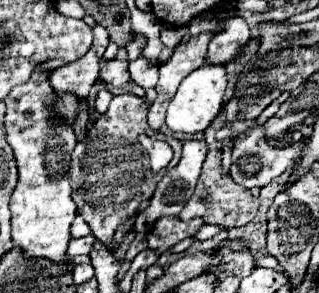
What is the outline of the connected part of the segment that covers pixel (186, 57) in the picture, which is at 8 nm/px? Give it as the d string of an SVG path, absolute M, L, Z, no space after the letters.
M200 32L194 38L188 38L186 42L180 42L174 50L172 56L158 66L160 70L160 80L156 84L158 98L152 102L148 110L148 124L154 130L160 130L166 118L166 108L178 88L178 84L194 70L198 70L204 64L204 54L208 50L208 42L214 32Z

